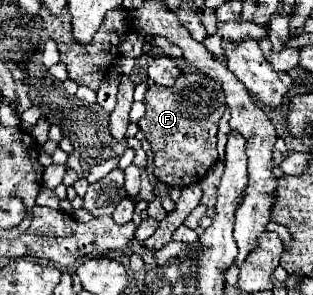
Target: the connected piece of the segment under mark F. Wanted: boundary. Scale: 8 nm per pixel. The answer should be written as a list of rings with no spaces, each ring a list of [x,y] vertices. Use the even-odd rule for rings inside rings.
[[[185,73],[173,87],[151,83],[145,105],[147,111],[139,121],[139,129],[151,143],[155,177],[169,187],[199,183],[207,169],[217,161],[217,123],[227,109],[221,85],[201,73]]]

